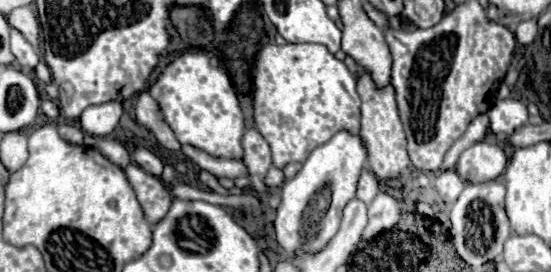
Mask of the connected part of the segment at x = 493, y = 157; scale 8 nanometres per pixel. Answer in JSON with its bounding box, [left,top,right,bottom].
[456,141,508,183]

